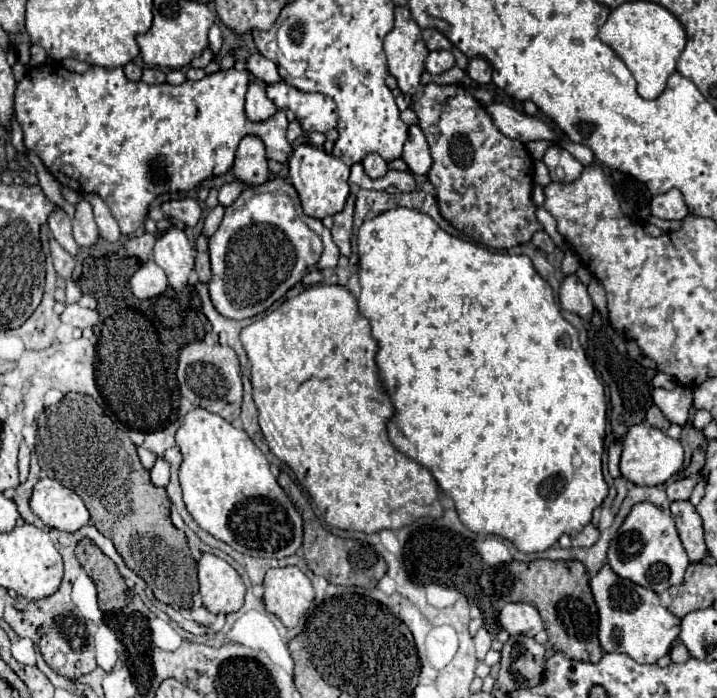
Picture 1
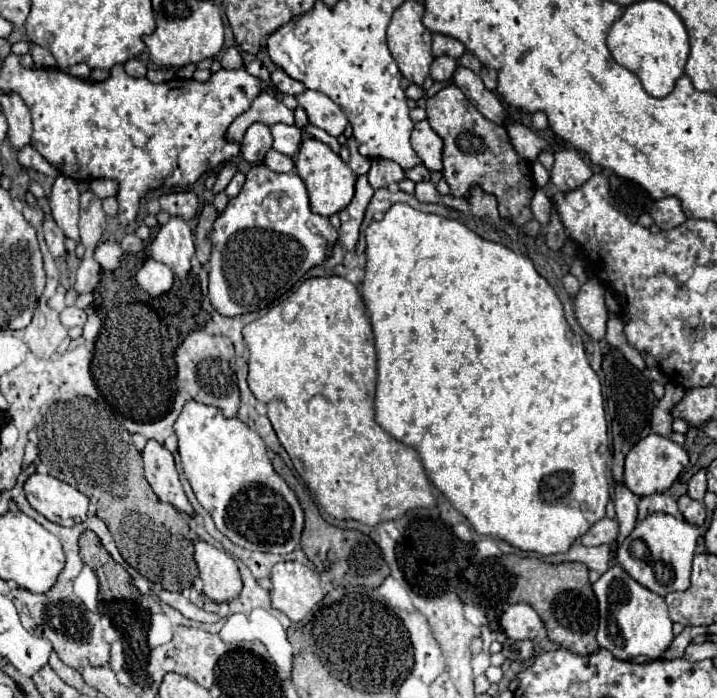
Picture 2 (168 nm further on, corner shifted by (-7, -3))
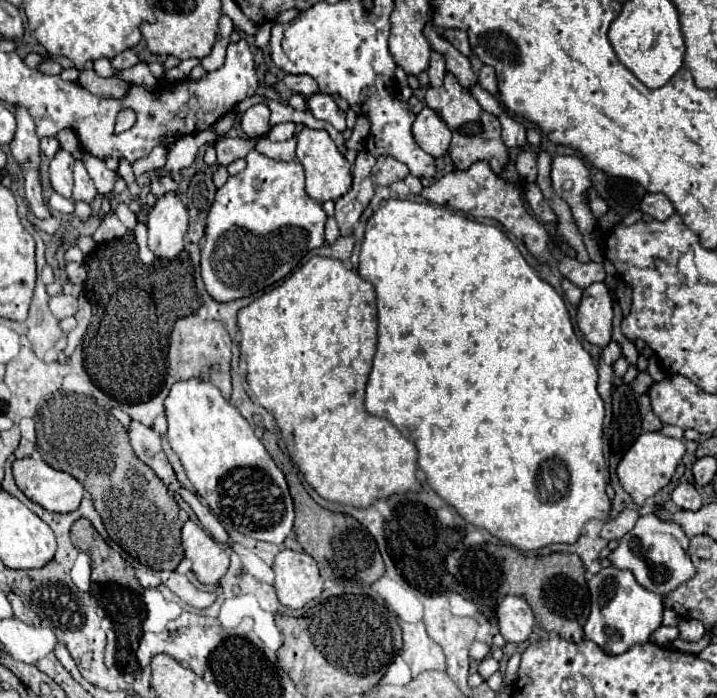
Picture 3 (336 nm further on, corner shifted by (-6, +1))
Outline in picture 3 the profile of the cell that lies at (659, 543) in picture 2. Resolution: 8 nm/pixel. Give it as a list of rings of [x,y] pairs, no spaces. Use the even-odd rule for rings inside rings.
[[[656,513],[650,515],[642,515],[636,523],[636,527],[632,531],[628,531],[622,539],[620,545],[610,553],[610,561],[614,567],[620,569],[628,569],[634,573],[636,581],[658,593],[658,595],[666,595],[672,589],[676,589],[678,585],[690,581],[694,577],[694,565],[690,561],[688,555],[688,537],[682,531],[682,527],[674,521],[664,521],[660,519]]]

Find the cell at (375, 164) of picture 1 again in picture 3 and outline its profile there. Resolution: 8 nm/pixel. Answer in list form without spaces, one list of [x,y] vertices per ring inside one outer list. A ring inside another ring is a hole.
[[[378,157],[374,169],[372,169],[372,183],[374,185],[392,185],[394,181],[400,181],[408,175],[408,167],[400,163],[394,157]]]

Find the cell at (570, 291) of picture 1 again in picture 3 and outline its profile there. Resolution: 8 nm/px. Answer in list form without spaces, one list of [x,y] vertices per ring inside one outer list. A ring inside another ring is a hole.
[[[592,283],[584,289],[576,317],[582,335],[598,345],[606,347],[612,337],[612,301],[604,283]]]

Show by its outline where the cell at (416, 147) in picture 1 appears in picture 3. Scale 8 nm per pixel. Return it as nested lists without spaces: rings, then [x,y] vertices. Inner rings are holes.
[[[424,107],[418,113],[418,117],[412,125],[412,135],[414,135],[414,141],[428,155],[432,155],[436,159],[448,151],[448,145],[452,139],[450,129],[444,125],[444,121],[430,107]]]

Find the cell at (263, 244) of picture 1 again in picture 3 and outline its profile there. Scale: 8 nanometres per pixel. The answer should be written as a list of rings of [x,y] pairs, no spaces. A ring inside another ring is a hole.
[[[254,149],[246,155],[246,163],[242,173],[228,177],[226,185],[216,191],[206,219],[202,279],[208,295],[218,303],[264,291],[298,267],[308,251],[324,245],[326,213],[304,191],[302,165],[274,161]]]

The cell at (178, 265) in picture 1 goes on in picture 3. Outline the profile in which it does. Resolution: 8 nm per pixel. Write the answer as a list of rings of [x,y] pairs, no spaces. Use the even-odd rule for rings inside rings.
[[[164,195],[148,215],[148,249],[160,259],[176,259],[184,249],[188,211],[178,195]]]

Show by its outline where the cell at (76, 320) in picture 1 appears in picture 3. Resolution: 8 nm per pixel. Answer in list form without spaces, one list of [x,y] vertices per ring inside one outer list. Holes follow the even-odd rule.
[[[56,295],[50,299],[50,311],[56,319],[72,317],[78,311],[78,299],[72,295]]]

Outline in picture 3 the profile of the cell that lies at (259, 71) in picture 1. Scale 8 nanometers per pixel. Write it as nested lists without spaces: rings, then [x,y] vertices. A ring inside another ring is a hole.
[[[284,75],[282,83],[292,89],[294,93],[300,93],[304,97],[318,93],[318,83],[310,75]]]

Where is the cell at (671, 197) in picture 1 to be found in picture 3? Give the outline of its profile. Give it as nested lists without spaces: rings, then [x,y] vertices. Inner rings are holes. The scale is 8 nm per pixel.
[[[648,193],[648,195],[644,195],[644,199],[640,203],[640,209],[642,209],[642,213],[648,213],[648,215],[652,215],[658,221],[664,221],[664,219],[674,215],[672,203],[662,193],[654,193],[654,195]]]

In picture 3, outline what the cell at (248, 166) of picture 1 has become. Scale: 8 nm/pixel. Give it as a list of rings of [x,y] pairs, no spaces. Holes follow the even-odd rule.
[[[258,103],[252,105],[244,115],[242,115],[242,131],[246,137],[264,137],[270,131],[270,111],[266,105]]]

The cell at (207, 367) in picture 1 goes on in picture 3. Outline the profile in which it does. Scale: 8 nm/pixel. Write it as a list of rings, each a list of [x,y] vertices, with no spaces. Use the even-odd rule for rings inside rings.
[[[190,315],[178,319],[172,335],[170,335],[170,349],[168,349],[170,369],[180,379],[204,379],[216,385],[226,399],[232,395],[230,385],[230,337],[222,323],[218,321],[202,321],[198,315]]]

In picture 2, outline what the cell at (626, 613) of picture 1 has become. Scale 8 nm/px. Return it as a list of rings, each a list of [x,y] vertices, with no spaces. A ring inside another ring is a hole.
[[[615,563],[595,583],[593,593],[599,603],[599,627],[597,643],[609,649],[617,659],[631,663],[647,663],[659,659],[661,653],[673,641],[673,621],[667,615],[665,599],[647,587],[639,585],[627,571]]]

